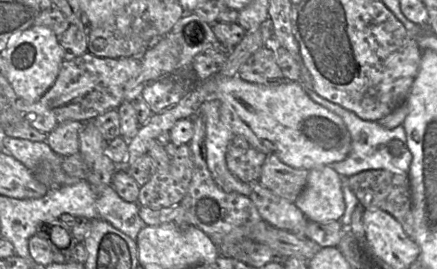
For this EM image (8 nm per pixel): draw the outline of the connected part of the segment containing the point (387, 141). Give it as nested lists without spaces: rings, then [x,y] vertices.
[[[304,88],[314,102],[338,115],[345,123],[351,135],[352,143],[348,156],[342,161],[329,164],[341,177],[349,177],[361,171],[373,169],[408,173],[412,161],[412,154],[407,147],[406,133],[403,124],[393,129],[386,129],[377,121],[363,120],[355,113],[322,98],[315,93],[313,89]]]

